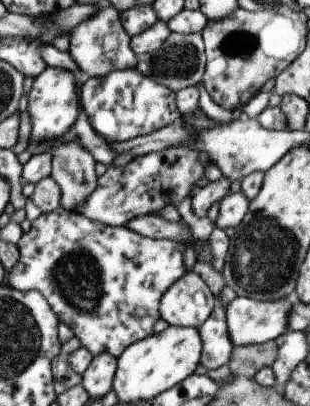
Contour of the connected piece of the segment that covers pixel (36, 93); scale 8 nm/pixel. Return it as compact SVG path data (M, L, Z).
M46 66L44 71L31 81L27 95L30 133L26 150L31 154L45 152L53 139L60 137L76 121L79 107L74 93L76 82L73 75L64 68Z

